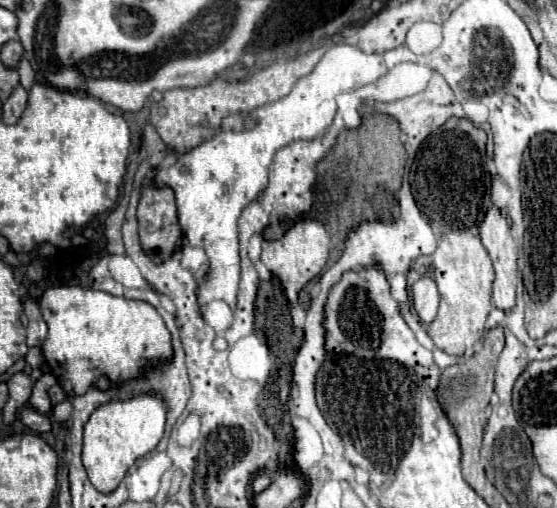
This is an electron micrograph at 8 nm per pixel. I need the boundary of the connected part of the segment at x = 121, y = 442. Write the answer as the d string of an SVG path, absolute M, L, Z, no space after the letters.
M145 392L131 400L111 400L95 408L83 430L82 463L91 484L99 492L113 492L135 460L159 444L165 432L167 412L167 402L155 392Z

